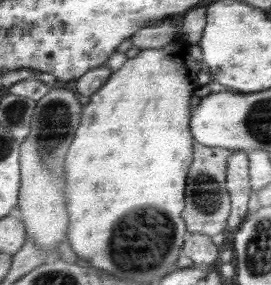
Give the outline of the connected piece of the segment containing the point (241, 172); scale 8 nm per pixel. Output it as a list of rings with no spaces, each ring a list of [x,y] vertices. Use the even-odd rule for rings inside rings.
[[[233,150],[235,154],[230,161],[228,171],[228,188],[233,198],[233,214],[229,222],[229,231],[238,230],[247,222],[251,211],[248,204],[252,202],[253,189],[251,175],[251,156],[245,150]]]

